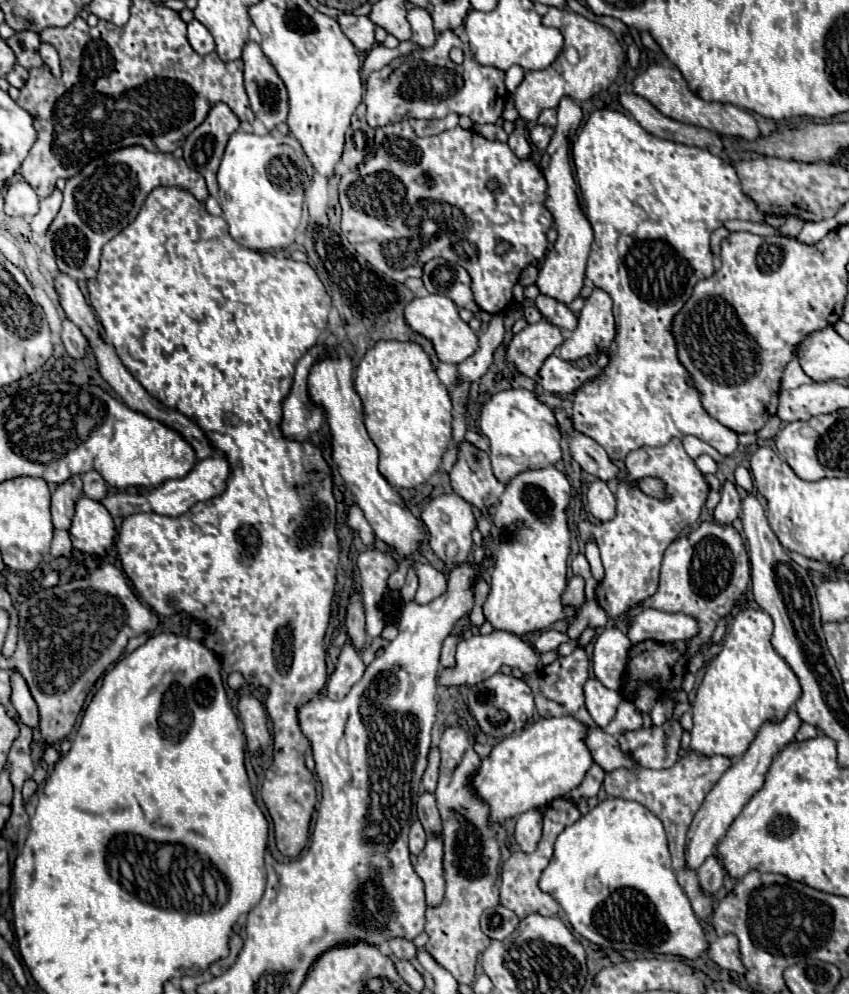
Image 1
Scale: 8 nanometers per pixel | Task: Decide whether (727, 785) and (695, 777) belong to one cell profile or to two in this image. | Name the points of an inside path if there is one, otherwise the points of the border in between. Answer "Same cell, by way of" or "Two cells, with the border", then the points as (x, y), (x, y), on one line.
Two cells, with the border (688, 832), (690, 824), (696, 812), (700, 809), (706, 794), (712, 790), (716, 782), (724, 775), (724, 772), (732, 766), (734, 760)

